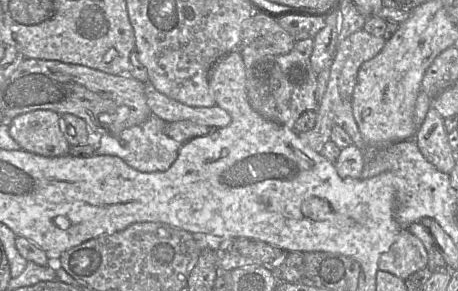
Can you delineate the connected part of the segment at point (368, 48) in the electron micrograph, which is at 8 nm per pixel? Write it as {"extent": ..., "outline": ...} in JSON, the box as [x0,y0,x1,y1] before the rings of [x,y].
{"extent":[298,29,386,153],"outline":[[[361,29],[352,33],[336,46],[327,89],[322,101],[316,109],[316,124],[311,130],[298,133],[299,138],[315,152],[320,153],[325,143],[330,140],[331,130],[334,125],[343,128],[351,137],[354,145],[361,149],[365,148],[363,137],[353,115],[352,95],[357,82],[360,66],[364,62],[374,58],[383,49],[385,44],[386,39],[383,36],[377,37]]]}

